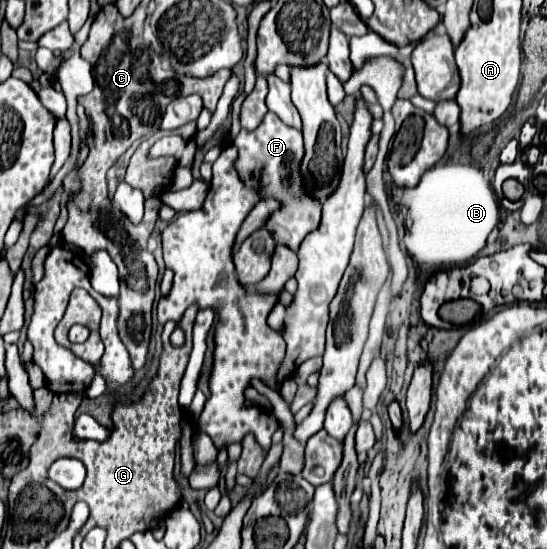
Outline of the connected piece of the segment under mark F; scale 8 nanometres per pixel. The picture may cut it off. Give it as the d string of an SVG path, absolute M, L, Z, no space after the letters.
M266 113L264 121L258 125L256 131L240 131L236 137L238 159L236 159L236 171L240 173L240 179L244 185L254 185L260 193L260 199L276 199L278 209L270 215L264 229L270 231L272 239L276 243L288 245L292 251L300 247L300 241L320 225L320 211L322 203L308 195L304 191L304 185L300 181L300 163L304 157L304 141L302 133L296 133L296 129L288 129L274 113Z

